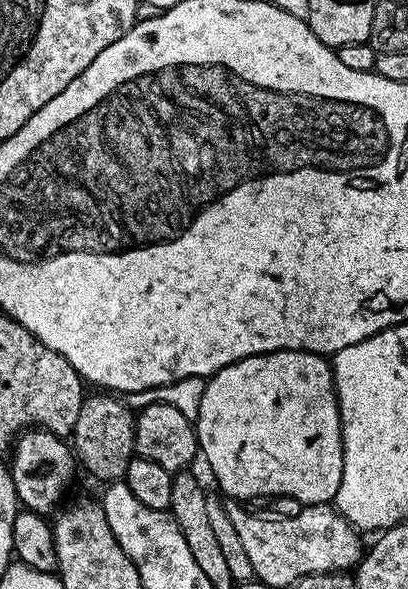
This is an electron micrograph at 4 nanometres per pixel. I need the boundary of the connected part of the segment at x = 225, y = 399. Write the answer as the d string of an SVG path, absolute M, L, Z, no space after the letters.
M275 350L269 354L255 354L249 358L238 360L226 368L222 368L203 383L204 391L200 394L200 403L194 413L196 441L202 458L208 461L212 474L216 477L219 493L232 500L248 500L244 498L293 498L304 506L323 506L331 503L338 492L338 484L342 484L342 460L344 459L344 426L340 422L340 409L336 399L336 385L332 375L332 363L323 354L311 354L305 350Z

